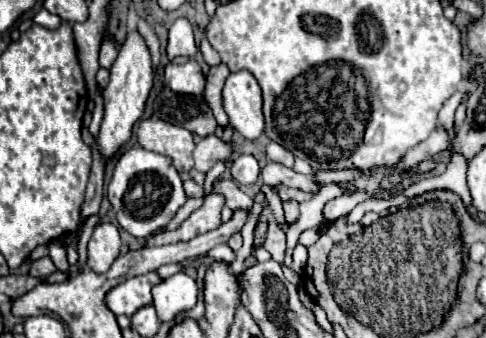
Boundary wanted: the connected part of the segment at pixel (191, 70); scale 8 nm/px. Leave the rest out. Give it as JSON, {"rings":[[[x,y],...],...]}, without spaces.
{"rings":[[[190,58],[186,64],[166,66],[166,84],[172,88],[172,92],[202,94],[206,86],[206,78],[202,74],[200,64],[194,58]]]}

